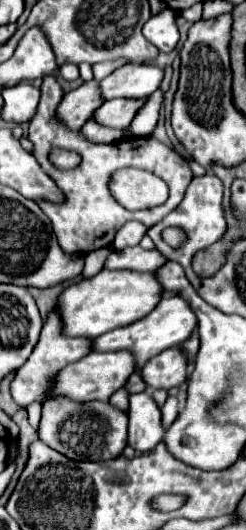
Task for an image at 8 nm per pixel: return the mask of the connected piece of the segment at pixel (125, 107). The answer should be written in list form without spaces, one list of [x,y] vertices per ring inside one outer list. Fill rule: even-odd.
[[[111,99],[105,101],[97,113],[95,119],[103,125],[115,127],[115,129],[127,129],[137,111],[145,105],[147,99]]]

